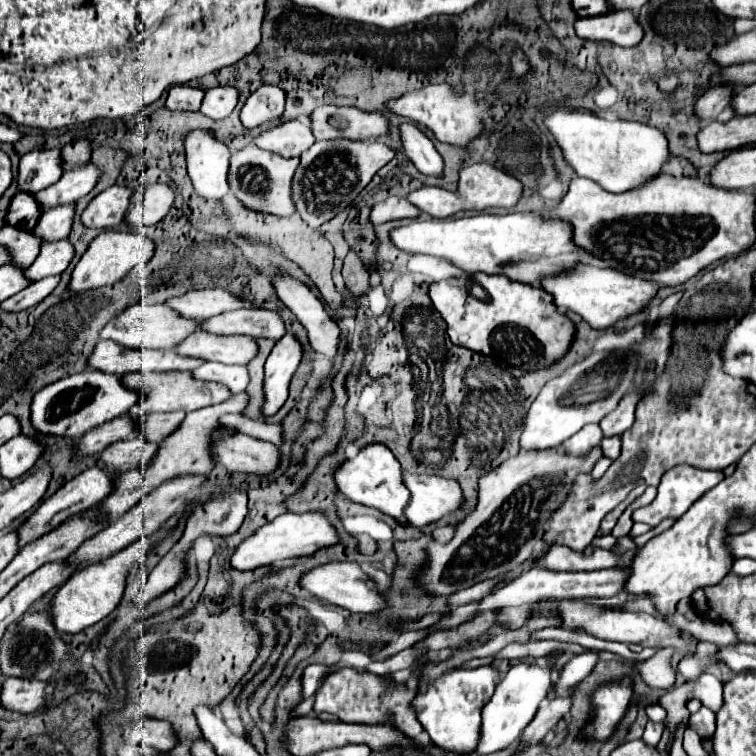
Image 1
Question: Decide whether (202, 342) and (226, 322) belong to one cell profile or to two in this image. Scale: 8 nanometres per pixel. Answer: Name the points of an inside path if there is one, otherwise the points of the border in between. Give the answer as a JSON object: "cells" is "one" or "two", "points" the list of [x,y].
{"cells":"two","points":[[198,330],[217,335],[246,335],[254,338]]}

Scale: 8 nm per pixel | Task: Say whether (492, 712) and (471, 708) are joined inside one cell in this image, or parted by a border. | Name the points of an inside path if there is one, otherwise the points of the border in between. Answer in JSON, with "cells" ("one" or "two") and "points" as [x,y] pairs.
{"cells":"two","points":[[475,751],[477,748],[477,743],[481,732],[481,713],[483,707],[491,700],[491,697],[495,692],[497,682]]}

